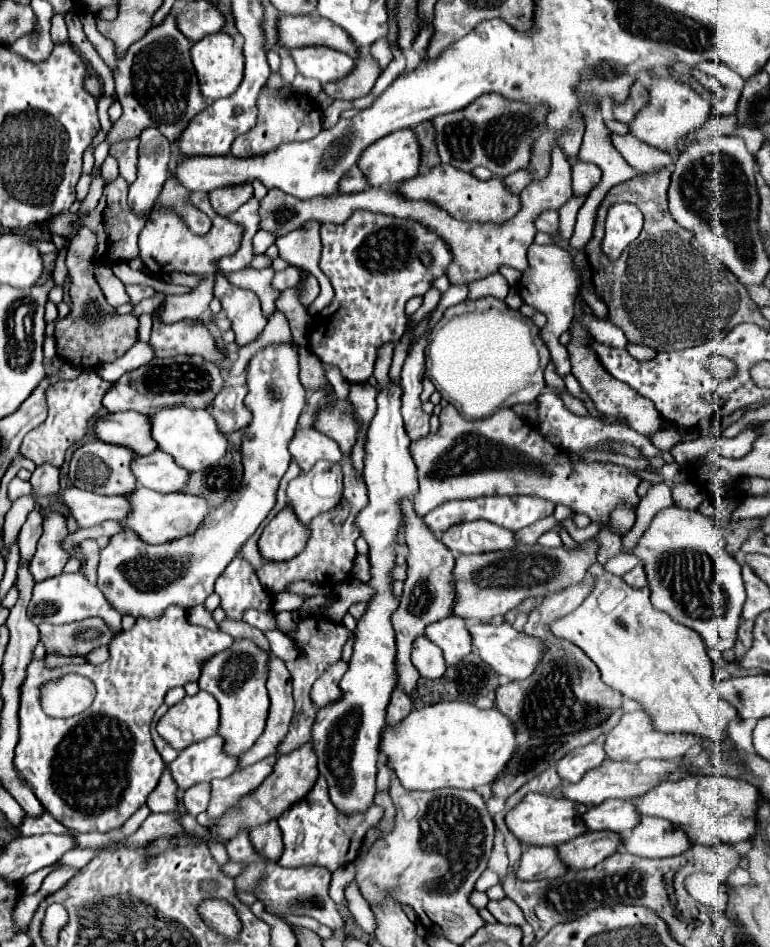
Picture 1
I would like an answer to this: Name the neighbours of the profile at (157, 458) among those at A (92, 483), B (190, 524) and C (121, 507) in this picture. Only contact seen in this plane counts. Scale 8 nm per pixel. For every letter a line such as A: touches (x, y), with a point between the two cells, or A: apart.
A: touches (132, 471)
B: touches (159, 491)
C: apart

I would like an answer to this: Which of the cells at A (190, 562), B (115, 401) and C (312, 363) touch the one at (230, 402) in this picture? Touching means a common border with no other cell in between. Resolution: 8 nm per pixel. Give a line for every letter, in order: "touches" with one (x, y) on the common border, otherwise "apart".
A: touches (247, 407)
B: touches (215, 397)
C: apart

